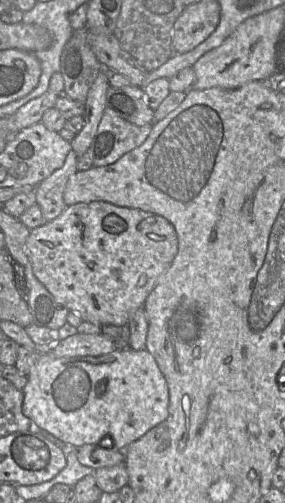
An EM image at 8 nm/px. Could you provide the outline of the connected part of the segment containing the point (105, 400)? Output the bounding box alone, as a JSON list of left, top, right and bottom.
[22,349,169,451]

